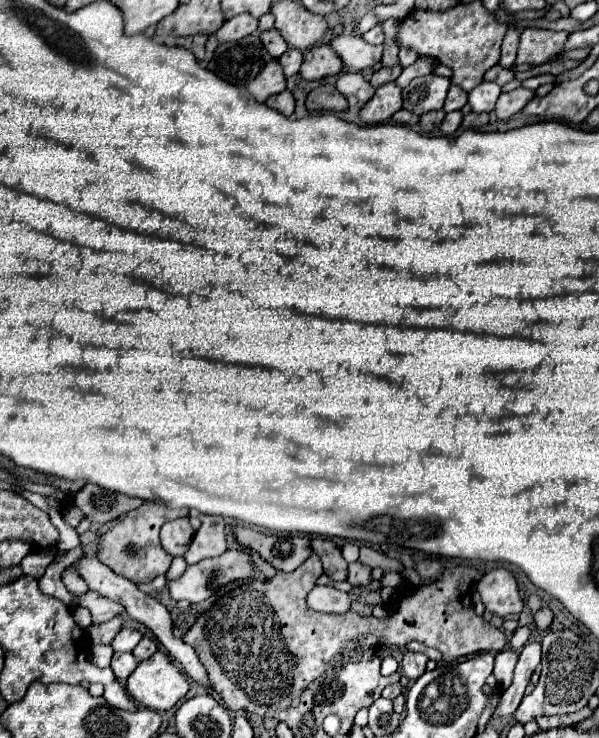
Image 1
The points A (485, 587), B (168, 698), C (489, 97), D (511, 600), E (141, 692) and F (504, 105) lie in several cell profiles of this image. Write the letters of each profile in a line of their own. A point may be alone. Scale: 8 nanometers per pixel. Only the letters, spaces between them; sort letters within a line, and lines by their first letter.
A D
B E
C
F

